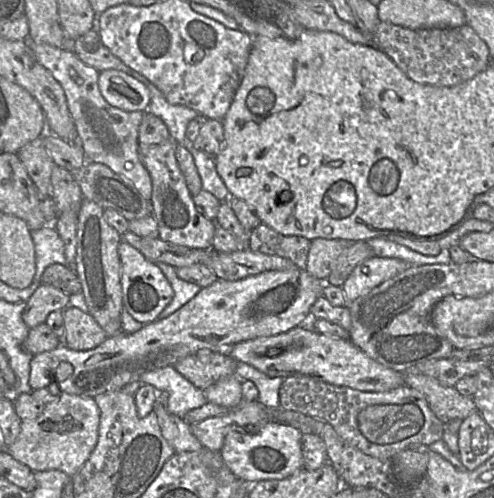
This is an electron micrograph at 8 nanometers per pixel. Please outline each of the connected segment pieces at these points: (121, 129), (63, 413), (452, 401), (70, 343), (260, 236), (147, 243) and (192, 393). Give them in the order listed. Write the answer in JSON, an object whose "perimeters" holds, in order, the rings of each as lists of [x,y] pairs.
{"perimeters":[[[[26,39],[37,61],[45,67],[62,86],[69,112],[74,121],[78,145],[87,161],[108,166],[113,172],[130,180],[141,195],[151,202],[152,181],[139,154],[139,127],[142,111],[127,112],[111,106],[102,96],[98,79],[100,72],[81,61],[73,50],[58,48]]],[[[62,393],[56,401],[45,405],[43,412],[33,420],[24,420],[15,442],[8,447],[9,454],[32,471],[60,470],[73,477],[84,465],[98,440],[100,411],[92,397]]],[[[418,372],[403,373],[404,385],[421,392],[433,413],[443,423],[450,419],[465,419],[477,411],[473,397],[461,395],[455,387],[448,387],[436,379]]],[[[68,306],[63,310],[64,344],[75,351],[91,350],[107,338],[97,321],[79,308]]],[[[261,223],[251,231],[248,248],[253,252],[287,258],[305,270],[310,244],[305,237],[282,235]]],[[[130,230],[121,236],[122,241],[135,247],[149,261],[153,263],[165,263],[177,269],[197,263],[206,264],[211,256],[211,252],[207,250],[174,245],[161,240],[159,237],[140,237]]],[[[173,366],[148,371],[139,377],[139,381],[142,384],[153,386],[159,392],[158,400],[166,406],[171,414],[181,418],[184,418],[188,411],[199,408],[208,402],[204,391],[185,379]]]]}

